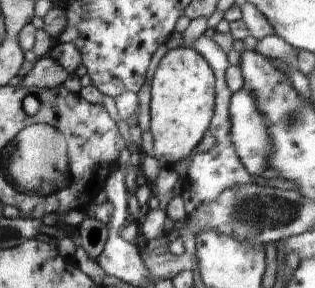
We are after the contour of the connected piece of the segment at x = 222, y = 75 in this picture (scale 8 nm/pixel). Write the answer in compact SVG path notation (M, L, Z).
M201 35L192 43L194 48L210 65L215 77L215 107L211 119L209 131L216 137L216 144L208 152L195 153L190 157L189 166L185 177L182 179L182 197L186 213L194 213L194 209L202 203L212 203L216 197L220 197L222 191L232 189L234 185L248 185L252 183L250 173L244 169L242 161L238 159L234 145L230 141L230 99L233 94L226 83L226 70L229 63L227 53L212 40L212 38Z

